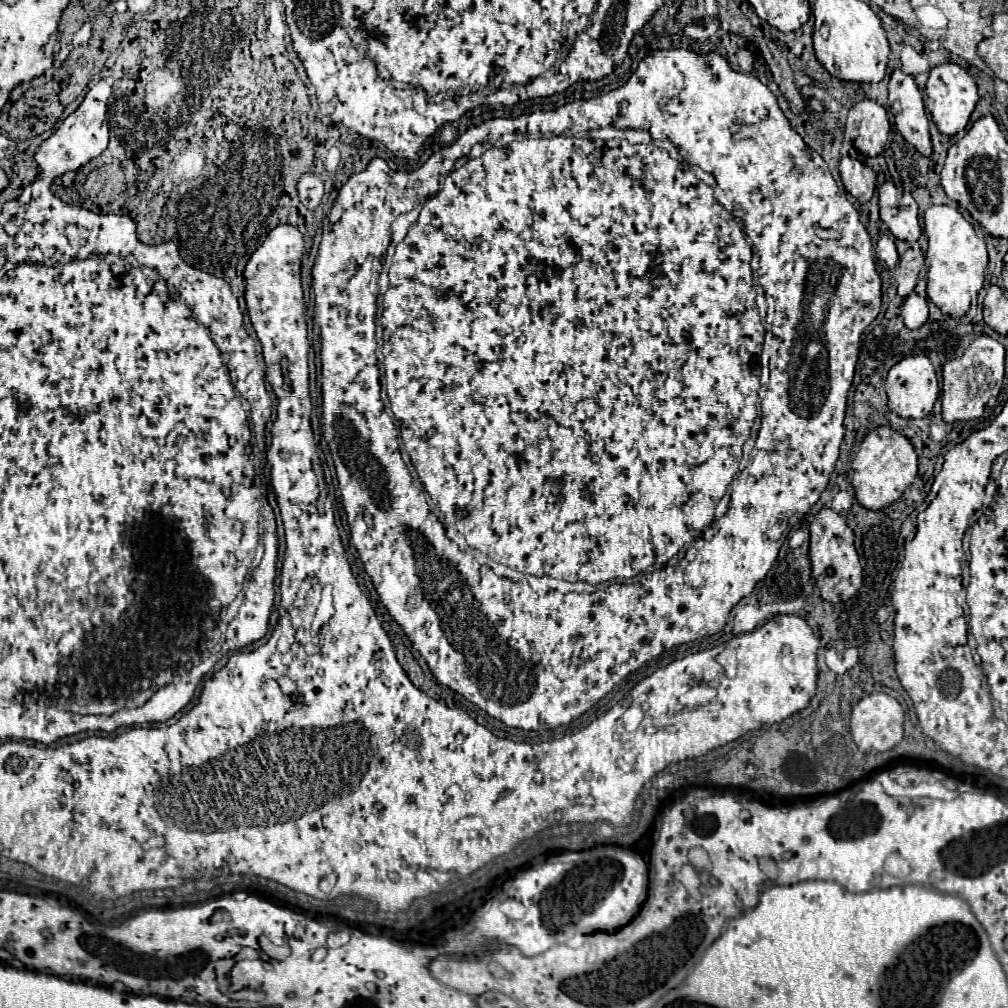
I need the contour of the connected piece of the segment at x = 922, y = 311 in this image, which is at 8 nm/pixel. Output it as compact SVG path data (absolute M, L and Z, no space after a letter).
M916 292L908 294L904 298L902 316L904 316L904 324L908 328L920 328L928 320L928 302L926 302L926 298L918 296Z

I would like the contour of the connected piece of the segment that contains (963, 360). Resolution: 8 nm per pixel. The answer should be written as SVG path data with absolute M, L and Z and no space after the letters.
M978 336L960 358L946 362L942 368L942 418L946 422L972 420L984 414L986 402L998 396L1004 378L1004 346L992 336Z

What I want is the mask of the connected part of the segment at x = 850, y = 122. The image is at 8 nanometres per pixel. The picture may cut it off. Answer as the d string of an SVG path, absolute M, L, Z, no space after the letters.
M864 98L850 108L844 134L850 136L852 144L856 142L856 148L862 154L878 156L886 146L888 132L888 112L878 102Z

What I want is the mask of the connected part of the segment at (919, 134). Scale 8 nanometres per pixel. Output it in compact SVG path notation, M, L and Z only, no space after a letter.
M894 68L888 82L888 92L898 132L920 154L928 156L932 152L930 134L928 134L928 116L924 110L922 94L914 82L914 76L902 72L900 68Z

